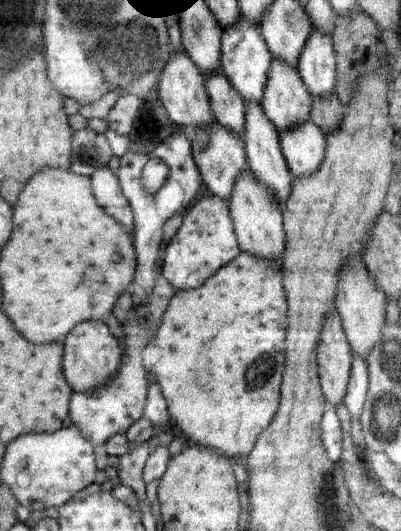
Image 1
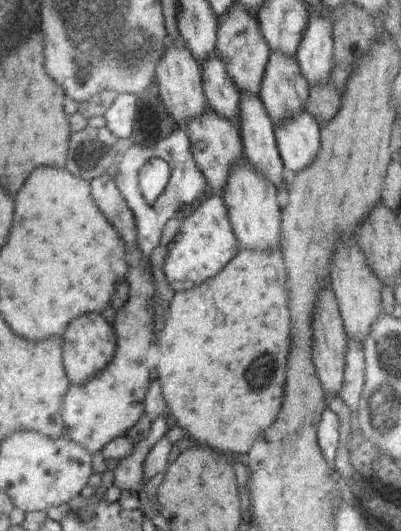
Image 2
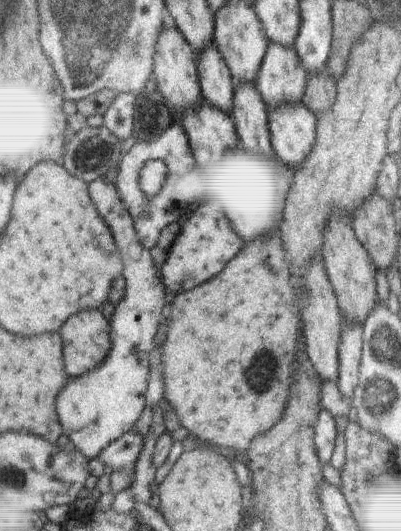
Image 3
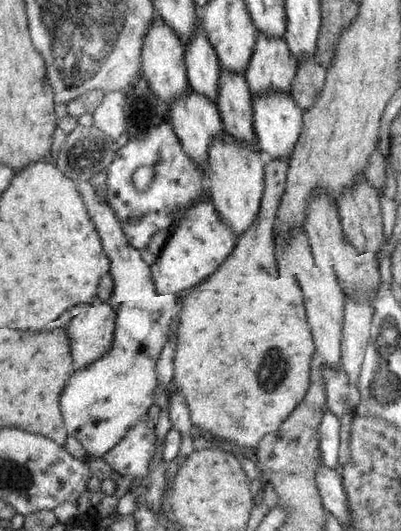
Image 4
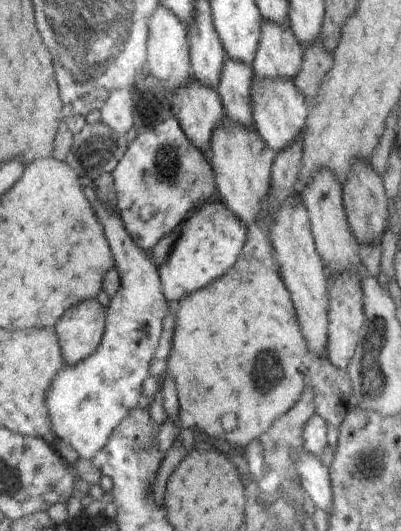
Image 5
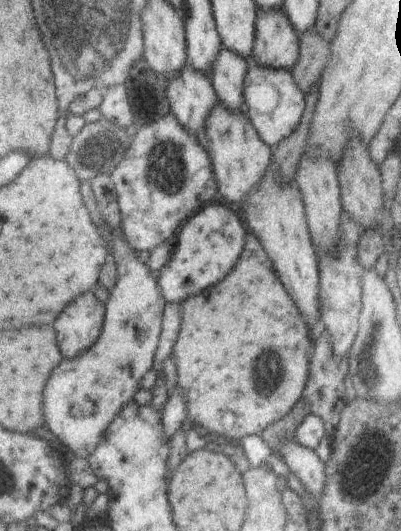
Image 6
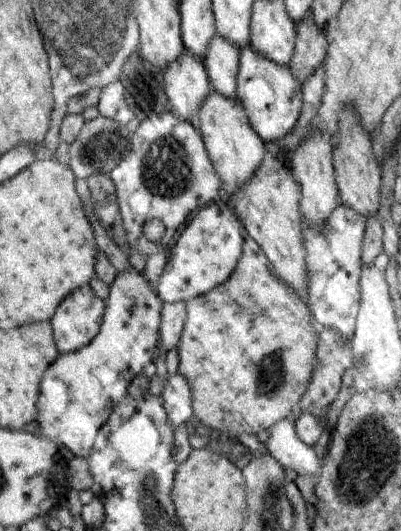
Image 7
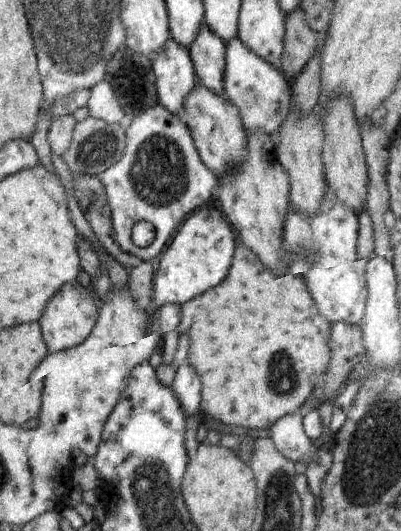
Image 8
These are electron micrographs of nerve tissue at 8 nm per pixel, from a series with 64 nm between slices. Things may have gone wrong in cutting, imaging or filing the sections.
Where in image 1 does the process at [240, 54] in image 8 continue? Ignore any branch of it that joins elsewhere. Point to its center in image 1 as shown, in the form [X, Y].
[303, 145]

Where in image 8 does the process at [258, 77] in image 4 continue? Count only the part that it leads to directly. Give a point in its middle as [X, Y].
[261, 22]

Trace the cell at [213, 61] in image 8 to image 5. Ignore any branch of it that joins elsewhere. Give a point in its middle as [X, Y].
[236, 88]

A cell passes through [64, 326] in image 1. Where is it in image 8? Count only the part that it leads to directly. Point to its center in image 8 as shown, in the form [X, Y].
[21, 248]

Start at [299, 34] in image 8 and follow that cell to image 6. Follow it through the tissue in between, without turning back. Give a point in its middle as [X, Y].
[314, 52]

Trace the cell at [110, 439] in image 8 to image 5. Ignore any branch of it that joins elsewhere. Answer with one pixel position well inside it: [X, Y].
[132, 461]

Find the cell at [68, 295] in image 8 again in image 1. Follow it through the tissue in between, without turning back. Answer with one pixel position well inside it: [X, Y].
[93, 356]

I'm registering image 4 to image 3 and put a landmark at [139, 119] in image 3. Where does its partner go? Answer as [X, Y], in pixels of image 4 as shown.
[131, 120]

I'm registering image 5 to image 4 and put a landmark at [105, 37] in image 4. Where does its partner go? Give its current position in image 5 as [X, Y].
[113, 36]

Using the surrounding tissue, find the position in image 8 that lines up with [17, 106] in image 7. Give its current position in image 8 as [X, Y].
[9, 109]

